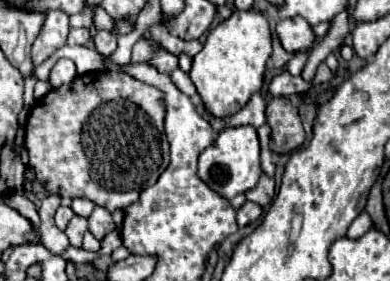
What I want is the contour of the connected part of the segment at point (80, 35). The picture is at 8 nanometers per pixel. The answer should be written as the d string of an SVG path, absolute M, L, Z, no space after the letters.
M81 27L81 29L71 29L71 31L69 31L69 39L67 39L69 45L87 45L89 41L91 41L89 29Z

